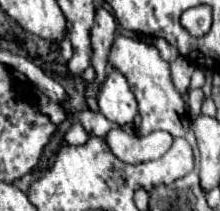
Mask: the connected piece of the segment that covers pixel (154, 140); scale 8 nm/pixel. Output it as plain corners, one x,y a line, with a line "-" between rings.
113,129
107,135
111,151
125,163
141,163
159,159
173,143
173,137
167,131
153,131
149,135
127,135
123,129

